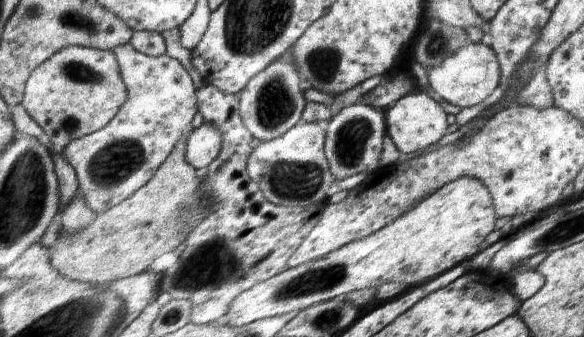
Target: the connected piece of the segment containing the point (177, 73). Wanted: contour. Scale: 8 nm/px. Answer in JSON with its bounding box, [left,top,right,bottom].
[62,43,198,213]

